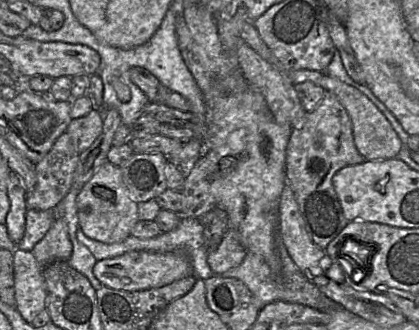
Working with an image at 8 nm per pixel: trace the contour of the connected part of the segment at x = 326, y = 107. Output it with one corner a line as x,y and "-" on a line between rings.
326,92
317,108
306,113
301,122
293,127
286,149
286,184
291,187
294,193
306,232
312,242
321,249
325,249
349,222
343,214
335,192
333,176
340,169
363,161
364,158
354,143
352,121
349,114
334,94

